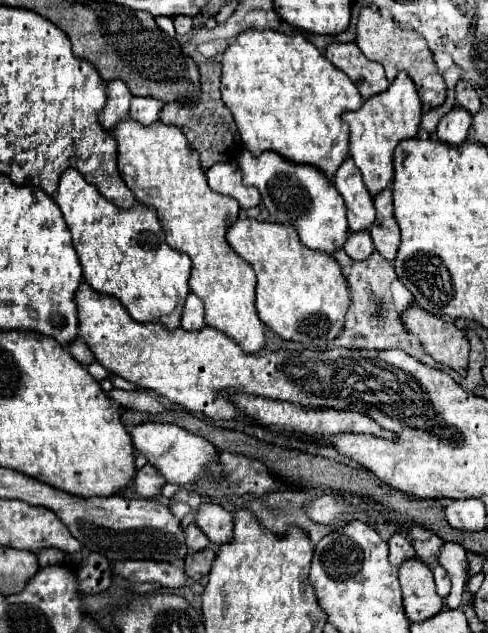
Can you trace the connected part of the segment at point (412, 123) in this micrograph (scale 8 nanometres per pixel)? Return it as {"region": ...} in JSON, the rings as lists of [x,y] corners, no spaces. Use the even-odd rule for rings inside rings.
{"region":[[[400,72],[386,92],[368,98],[360,110],[346,112],[342,120],[350,126],[350,156],[362,172],[368,192],[374,196],[386,190],[394,180],[394,148],[402,140],[416,138],[422,122],[422,102],[414,82]]]}

